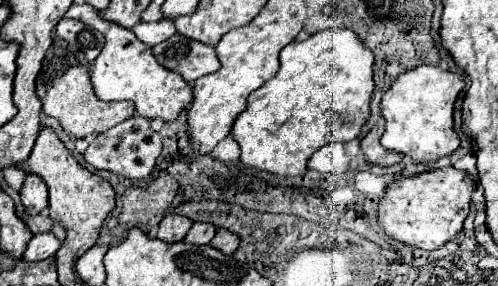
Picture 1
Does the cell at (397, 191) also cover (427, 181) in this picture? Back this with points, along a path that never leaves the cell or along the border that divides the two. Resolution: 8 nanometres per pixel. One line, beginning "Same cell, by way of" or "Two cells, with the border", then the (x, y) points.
Same cell, by way of (412, 189)

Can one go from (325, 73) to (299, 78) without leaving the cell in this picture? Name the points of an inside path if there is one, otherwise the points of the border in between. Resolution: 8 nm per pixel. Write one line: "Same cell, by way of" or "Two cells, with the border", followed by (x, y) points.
Same cell, by way of (314, 75)

